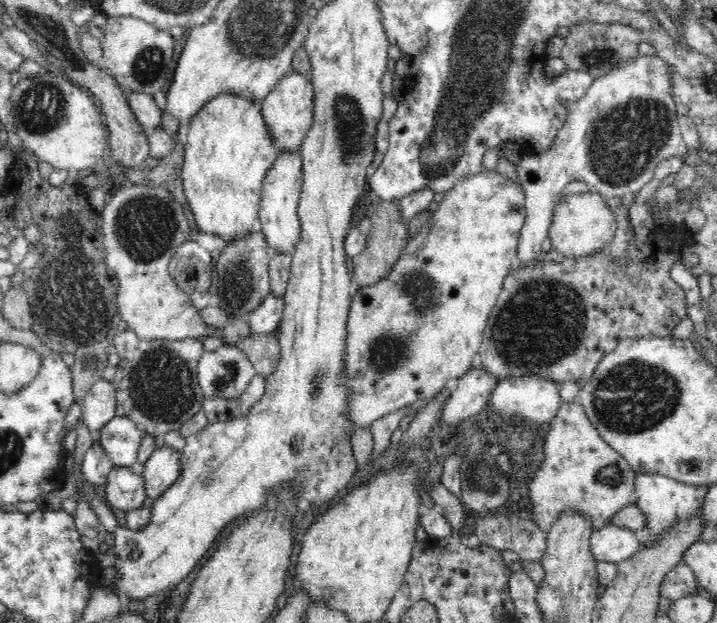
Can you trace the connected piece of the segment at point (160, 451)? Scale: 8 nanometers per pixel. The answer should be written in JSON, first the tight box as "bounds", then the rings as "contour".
{"bounds":[138,446,181,499],"contour":[[[170,446],[157,448],[144,467],[138,467],[146,487],[146,496],[156,499],[180,477],[181,452]]]}

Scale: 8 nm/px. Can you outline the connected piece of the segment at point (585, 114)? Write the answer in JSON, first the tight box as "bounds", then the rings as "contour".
{"bounds":[516,55,688,267],"contour":[[[639,55],[636,59],[620,64],[612,72],[598,76],[588,86],[586,94],[569,105],[566,122],[550,150],[521,157],[516,170],[524,189],[526,216],[518,242],[516,265],[523,267],[542,252],[542,242],[549,235],[553,219],[554,200],[561,197],[566,184],[576,179],[583,180],[591,190],[604,198],[621,198],[646,187],[655,176],[655,168],[666,158],[686,158],[688,147],[680,134],[679,114],[671,93],[671,72],[672,68],[657,55]]]}

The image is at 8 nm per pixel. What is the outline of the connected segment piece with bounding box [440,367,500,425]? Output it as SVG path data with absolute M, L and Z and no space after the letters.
M471 367L465 375L454 381L440 424L456 425L484 411L492 390L499 381L498 377L486 369Z

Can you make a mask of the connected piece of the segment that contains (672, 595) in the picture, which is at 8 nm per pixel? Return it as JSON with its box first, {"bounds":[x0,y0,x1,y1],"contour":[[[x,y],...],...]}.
{"bounds":[660,560,700,601],"contour":[[[684,560],[666,575],[660,586],[660,594],[674,601],[679,598],[696,595],[700,592],[697,577]]]}

